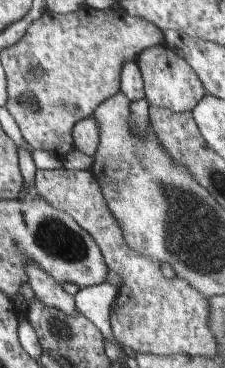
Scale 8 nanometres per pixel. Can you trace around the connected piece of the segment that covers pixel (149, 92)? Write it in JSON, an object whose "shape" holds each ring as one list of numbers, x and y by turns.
{"shape":[[162,46,159,49,144,49,138,54,136,64,143,82,143,93,150,105,164,107,175,113,191,110,198,104,198,101,205,95,204,87,198,80,196,73,168,47]]}

